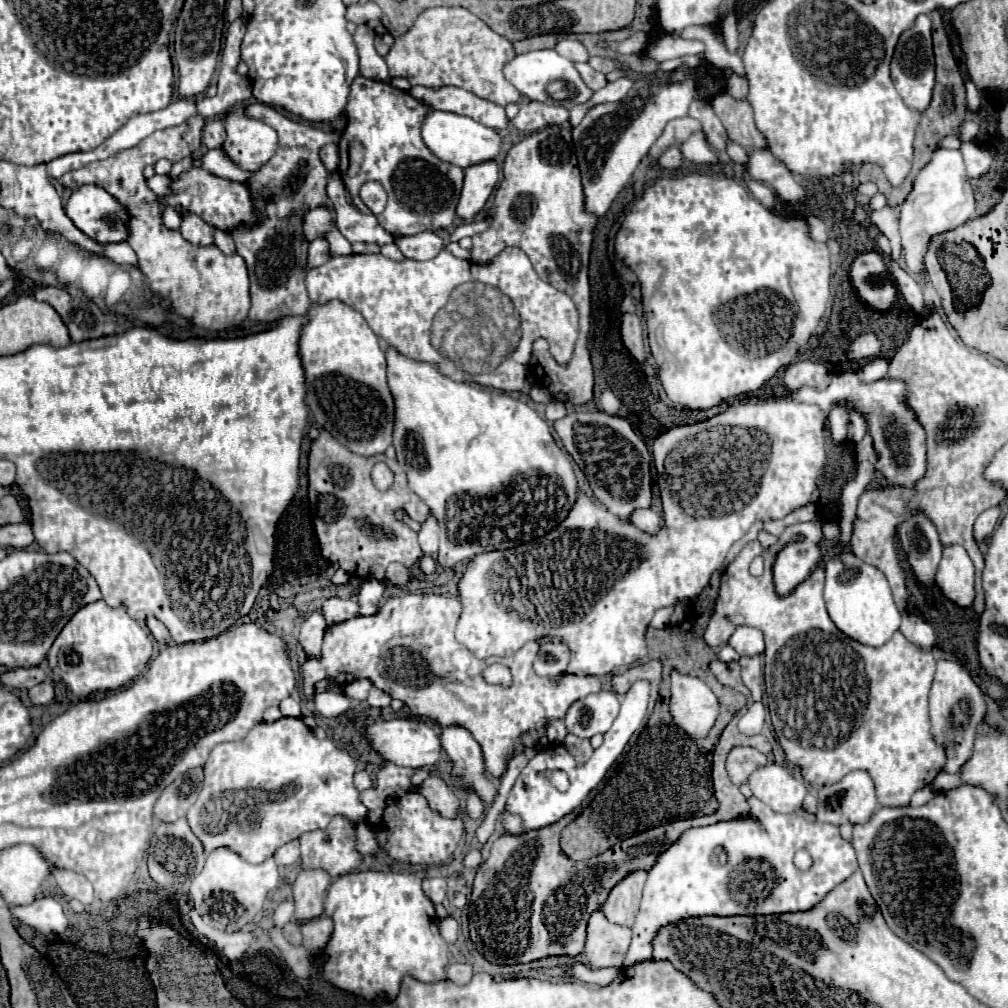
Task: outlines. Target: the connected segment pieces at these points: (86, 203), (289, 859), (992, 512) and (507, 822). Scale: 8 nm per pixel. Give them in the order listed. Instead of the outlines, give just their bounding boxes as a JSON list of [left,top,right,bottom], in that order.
[[66,185,128,243],[274,839,300,865],[974,507,1000,541],[504,813,524,833]]

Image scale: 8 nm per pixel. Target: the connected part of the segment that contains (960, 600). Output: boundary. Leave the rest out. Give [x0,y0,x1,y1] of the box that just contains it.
[936,545,974,607]

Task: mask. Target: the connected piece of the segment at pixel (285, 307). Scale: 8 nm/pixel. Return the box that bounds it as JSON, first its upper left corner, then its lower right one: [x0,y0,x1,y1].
[232,103,340,323]

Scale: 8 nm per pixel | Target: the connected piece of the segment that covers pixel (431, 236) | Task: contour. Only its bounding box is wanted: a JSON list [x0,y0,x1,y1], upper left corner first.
[396,231,444,261]

